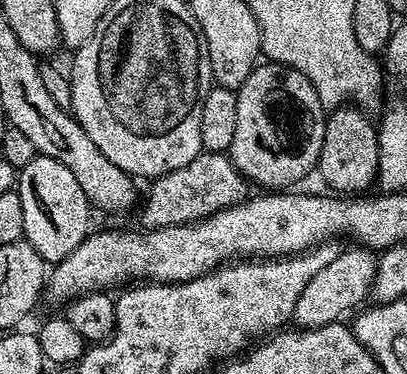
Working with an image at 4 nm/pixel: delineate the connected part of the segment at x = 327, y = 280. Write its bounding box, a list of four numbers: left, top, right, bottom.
[292,246,378,328]

